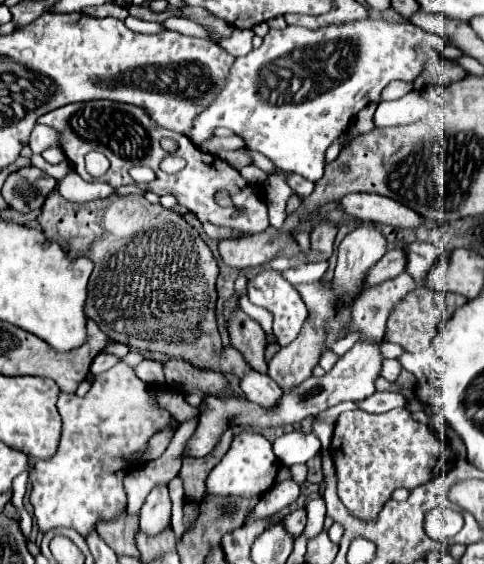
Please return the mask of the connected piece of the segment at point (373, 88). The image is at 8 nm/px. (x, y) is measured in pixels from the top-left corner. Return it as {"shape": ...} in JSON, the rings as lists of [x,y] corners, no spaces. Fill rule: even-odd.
{"shape":[[[376,19],[316,31],[296,25],[288,25],[286,29],[270,29],[258,49],[234,61],[230,79],[218,99],[206,111],[202,111],[198,119],[194,119],[194,131],[190,131],[190,139],[200,143],[208,139],[216,127],[228,127],[244,139],[246,147],[272,159],[278,169],[294,171],[316,183],[324,175],[326,149],[348,129],[356,113],[368,103],[378,103],[380,91],[390,81],[414,81],[414,77],[422,71],[422,63],[426,59],[420,53],[422,39],[424,31],[412,23],[386,23]]]}

